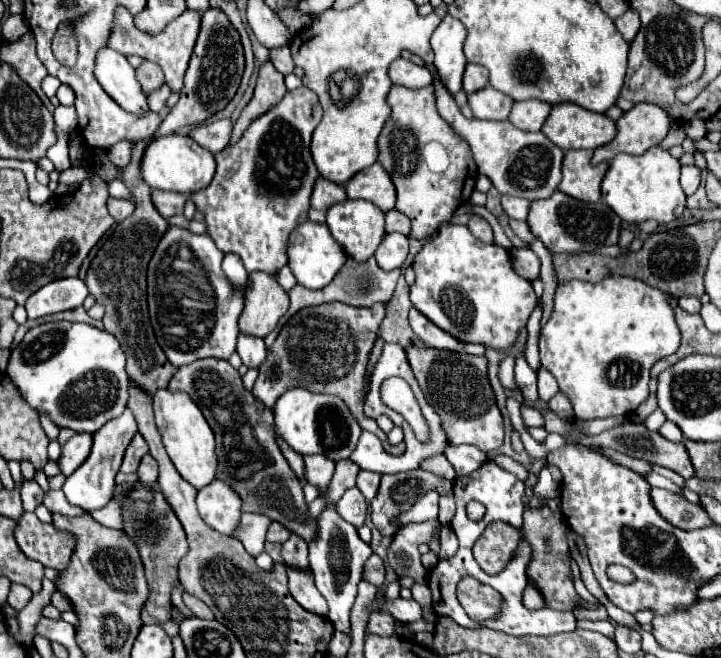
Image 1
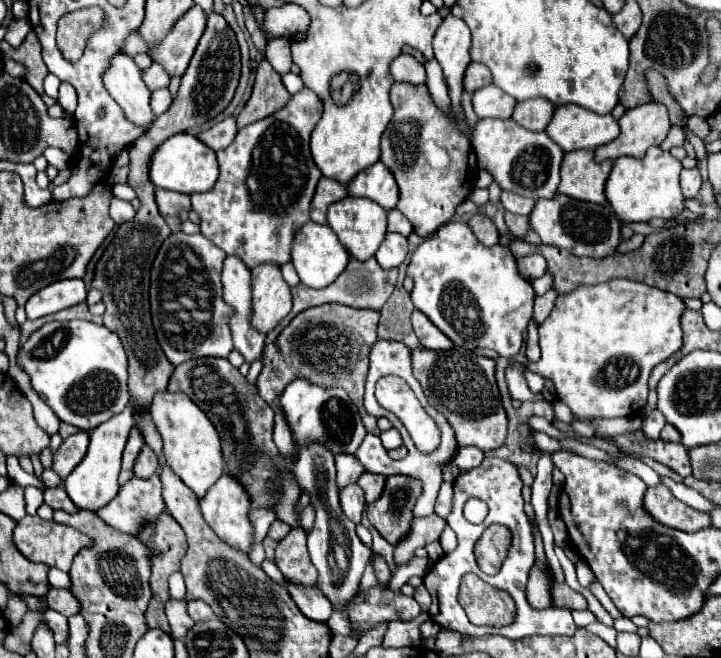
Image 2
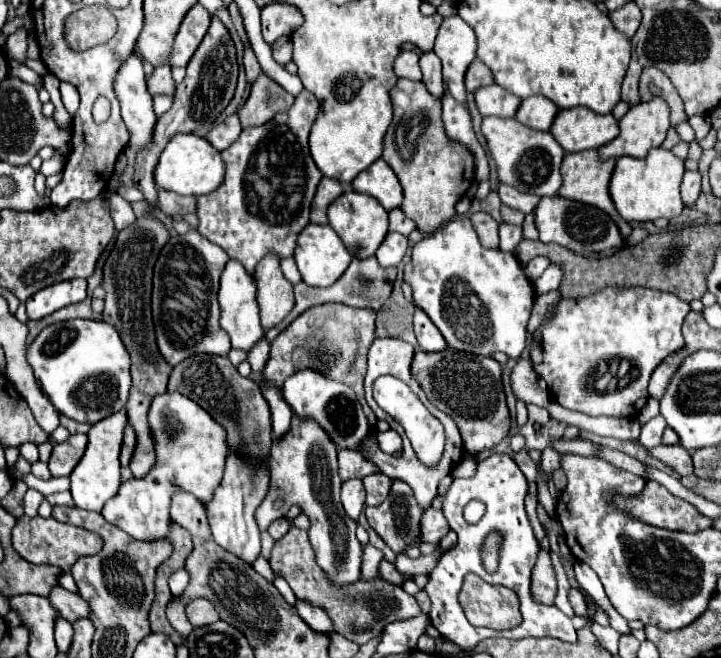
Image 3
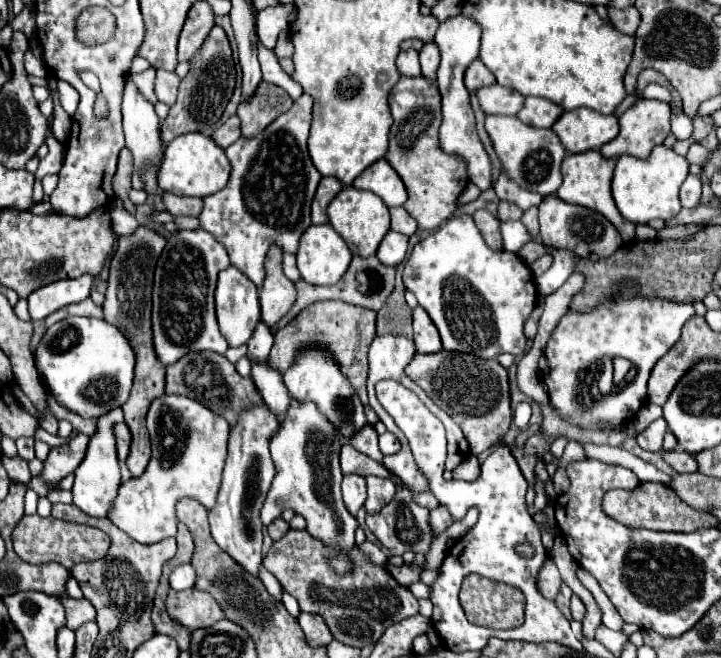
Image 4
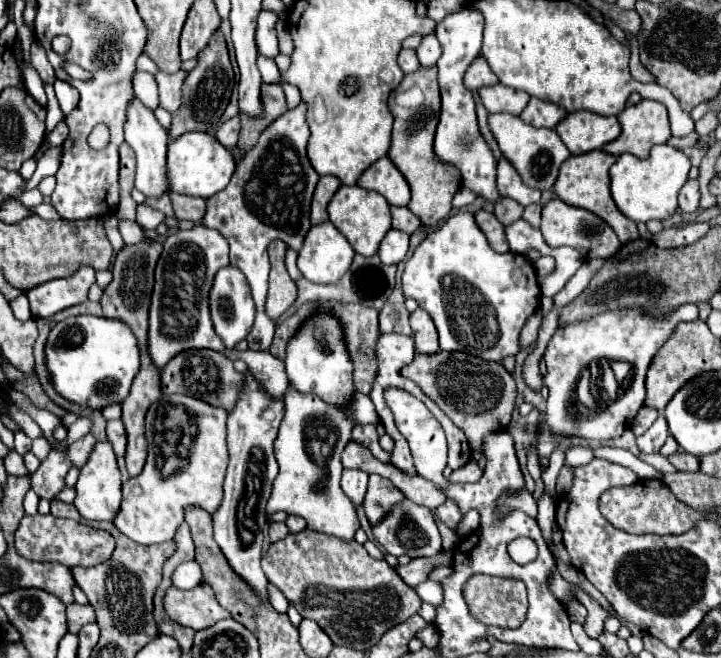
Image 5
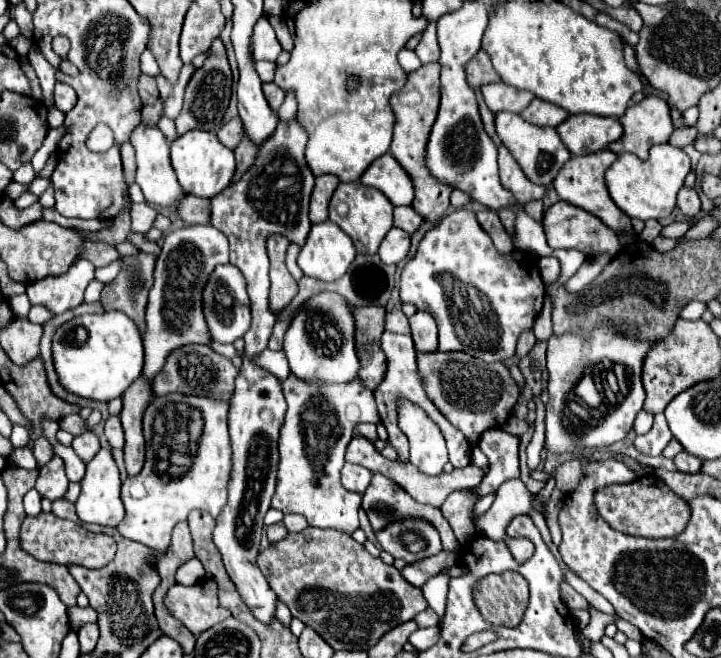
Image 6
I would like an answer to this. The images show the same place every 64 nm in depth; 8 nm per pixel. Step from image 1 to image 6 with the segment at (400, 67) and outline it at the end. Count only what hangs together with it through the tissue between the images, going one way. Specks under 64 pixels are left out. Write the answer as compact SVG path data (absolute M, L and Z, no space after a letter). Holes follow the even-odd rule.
M400 50L400 54L398 54L398 62L400 62L400 66L406 70L406 72L412 72L412 70L418 70L420 66L422 66L422 62L418 60L418 56L416 56L416 52L414 50Z

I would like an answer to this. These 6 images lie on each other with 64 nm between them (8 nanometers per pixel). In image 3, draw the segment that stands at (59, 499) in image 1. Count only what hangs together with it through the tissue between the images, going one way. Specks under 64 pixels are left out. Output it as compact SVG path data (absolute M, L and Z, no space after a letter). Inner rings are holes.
M60 492L60 494L50 494L48 498L46 498L52 506L74 506L74 502L72 502L72 496L70 496L70 492Z

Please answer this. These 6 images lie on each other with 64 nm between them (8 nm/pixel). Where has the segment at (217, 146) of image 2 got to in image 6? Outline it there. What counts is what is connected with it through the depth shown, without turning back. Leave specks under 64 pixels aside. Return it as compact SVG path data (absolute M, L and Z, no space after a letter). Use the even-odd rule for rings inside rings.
M232 118L230 122L226 122L220 130L218 130L218 140L226 146L226 148L234 148L240 140L242 140L242 120L240 118Z

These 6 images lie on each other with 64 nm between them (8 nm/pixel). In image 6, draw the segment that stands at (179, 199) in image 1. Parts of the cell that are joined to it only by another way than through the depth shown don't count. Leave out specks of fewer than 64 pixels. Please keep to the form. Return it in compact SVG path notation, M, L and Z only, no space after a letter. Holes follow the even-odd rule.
M186 196L178 202L178 214L186 224L208 224L210 200L198 196Z

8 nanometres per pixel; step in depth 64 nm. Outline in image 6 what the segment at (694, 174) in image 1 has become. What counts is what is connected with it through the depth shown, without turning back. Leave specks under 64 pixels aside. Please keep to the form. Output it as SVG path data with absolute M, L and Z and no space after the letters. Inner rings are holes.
M680 188L678 192L678 208L686 216L696 216L701 210L701 201L698 192L694 188Z

